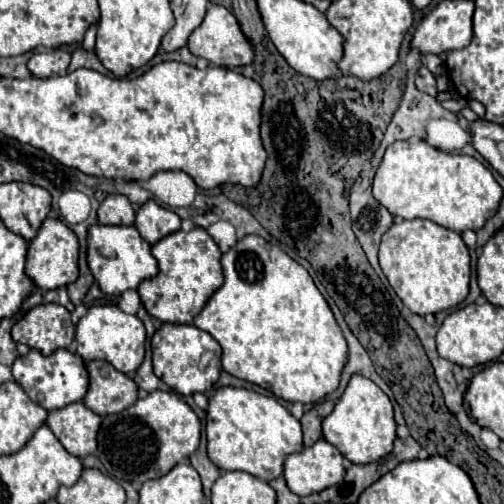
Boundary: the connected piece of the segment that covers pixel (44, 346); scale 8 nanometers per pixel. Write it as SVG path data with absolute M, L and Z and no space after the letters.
M40 304L14 324L12 336L20 344L28 344L30 348L50 354L56 348L68 348L72 344L74 324L64 306Z

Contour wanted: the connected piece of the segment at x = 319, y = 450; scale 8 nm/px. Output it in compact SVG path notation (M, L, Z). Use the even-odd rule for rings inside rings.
M324 438L298 454L290 454L284 462L284 478L288 488L298 496L322 492L342 482L344 456Z

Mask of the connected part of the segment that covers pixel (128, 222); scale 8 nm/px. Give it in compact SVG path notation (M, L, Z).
M112 194L98 208L98 222L108 226L132 226L134 224L134 208L126 196Z

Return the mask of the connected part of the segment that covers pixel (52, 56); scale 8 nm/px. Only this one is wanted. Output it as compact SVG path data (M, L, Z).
M54 48L54 50L38 50L38 52L34 52L26 66L32 72L32 76L48 78L52 74L66 72L68 64L70 64L70 54L66 50Z

